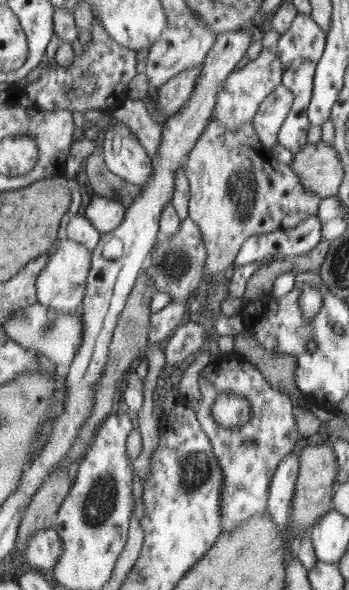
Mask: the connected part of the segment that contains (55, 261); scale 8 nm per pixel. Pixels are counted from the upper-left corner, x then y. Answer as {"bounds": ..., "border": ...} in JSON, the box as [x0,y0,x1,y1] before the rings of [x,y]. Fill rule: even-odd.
{"bounds":[35,235,92,314],"border":[[[63,235],[57,245],[57,250],[49,256],[45,269],[37,276],[35,293],[37,301],[45,306],[51,306],[63,314],[75,314],[87,293],[88,276],[92,271],[92,251],[83,244]]]}

